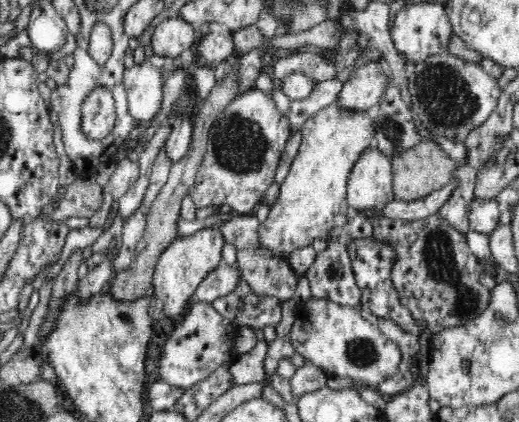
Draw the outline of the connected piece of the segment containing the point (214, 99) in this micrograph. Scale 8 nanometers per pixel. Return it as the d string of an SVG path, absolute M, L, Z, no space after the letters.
M238 65L234 66L231 73L220 84L211 89L207 98L203 101L202 108L196 114L195 121L192 121L192 137L188 151L172 164L168 181L159 191L156 199L152 202L151 208L146 216L146 225L142 239L137 243L134 259L130 264L130 268L122 273L114 275L112 287L109 293L112 298L120 299L120 302L134 302L140 298L152 298L153 293L153 274L156 270L156 263L160 254L174 241L178 236L178 219L180 219L180 204L182 199L188 193L188 190L196 179L196 174L207 149L207 141L209 138L210 128L218 114L230 102L232 102L240 88L240 78L238 78Z

